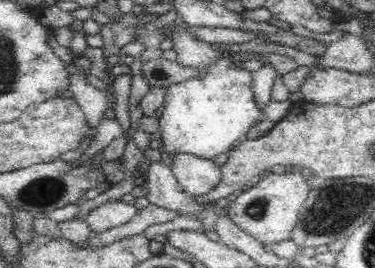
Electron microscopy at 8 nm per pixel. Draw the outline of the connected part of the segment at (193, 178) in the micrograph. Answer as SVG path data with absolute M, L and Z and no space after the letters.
M171 150L173 175L185 193L207 193L219 178L220 166L212 159L205 159L184 150Z

